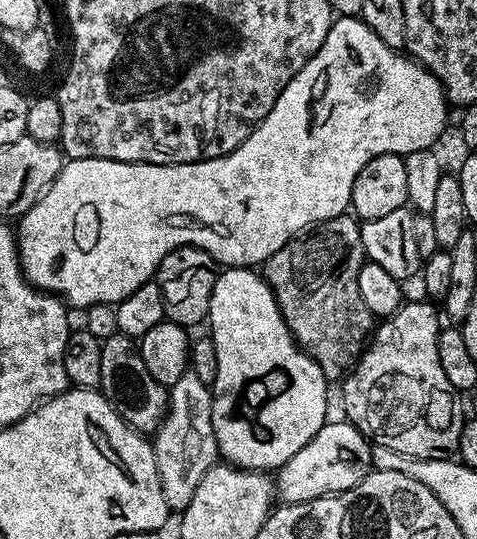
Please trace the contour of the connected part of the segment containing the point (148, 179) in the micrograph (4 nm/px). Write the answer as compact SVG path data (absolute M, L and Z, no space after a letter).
M360 17L334 18L331 29L327 33L327 41L323 41L319 53L315 53L315 57L311 57L311 61L307 61L307 65L303 65L303 69L299 69L299 73L283 89L283 93L279 93L279 101L275 101L271 113L267 113L267 117L263 117L263 121L250 133L247 141L243 141L231 153L227 153L223 157L204 159L198 163L124 163L123 161L111 161L110 159L69 159L68 162L62 166L61 171L55 177L55 181L41 194L39 201L35 201L35 205L31 209L27 209L27 213L20 216L19 222L16 224L17 255L21 259L21 272L23 272L26 279L28 279L33 286L38 287L40 291L47 291L51 295L60 297L70 308L78 307L78 309L84 309L96 303L112 303L116 305L122 303L127 297L131 297L131 293L135 293L135 289L139 289L139 285L150 282L150 280L156 276L157 266L161 264L163 257L167 257L167 253L171 253L177 247L198 247L199 249L203 249L218 265L225 269L231 267L247 267L253 269L258 265L264 265L276 251L283 249L283 245L287 245L287 241L291 241L295 236L316 227L317 224L323 221L339 217L350 210L351 189L355 185L355 177L359 177L359 169L363 169L363 165L367 165L367 161L371 161L380 155L399 155L404 157L416 151L430 150L430 148L434 146L433 142L445 131L445 122L449 119L449 110L451 110L451 104L445 97L443 85L427 68L422 67L420 63L414 61L408 54L402 53L398 48L383 45L383 41L379 41L379 37L375 37L375 33L371 33L369 26L367 26Z

